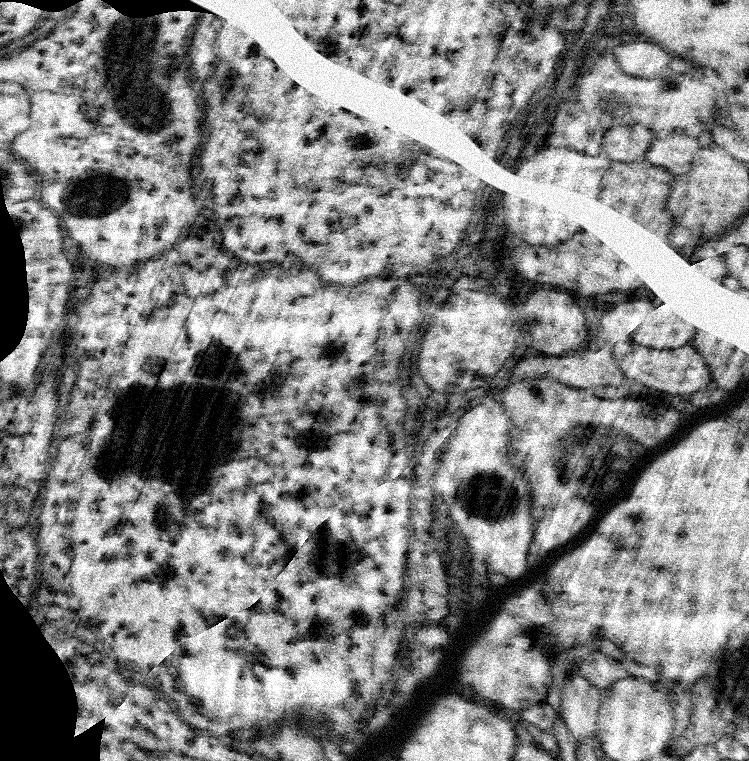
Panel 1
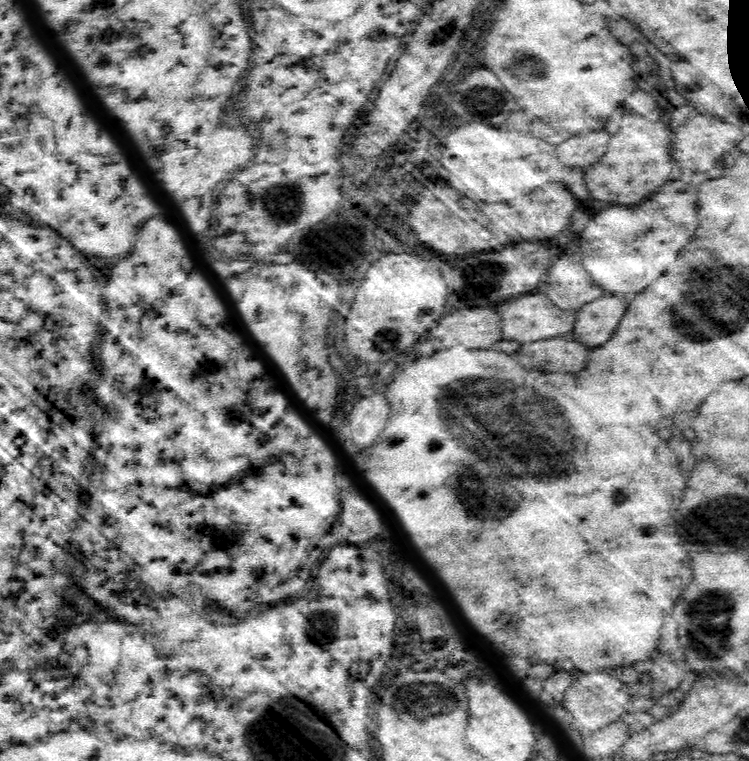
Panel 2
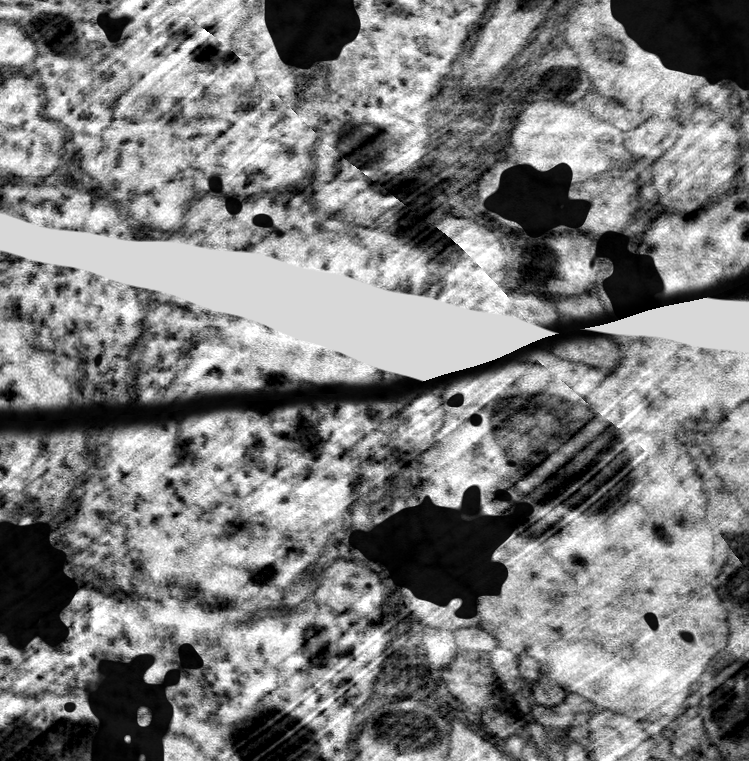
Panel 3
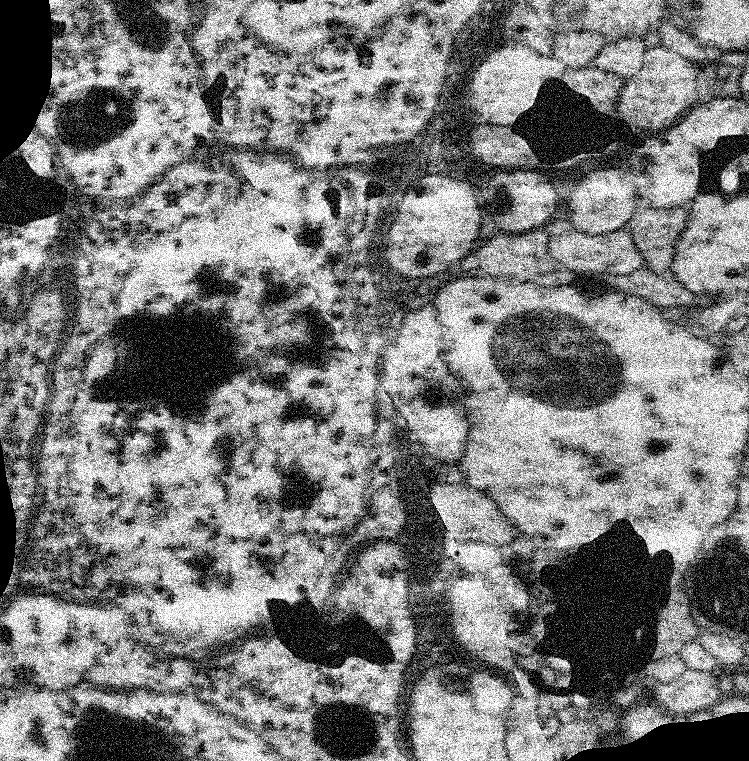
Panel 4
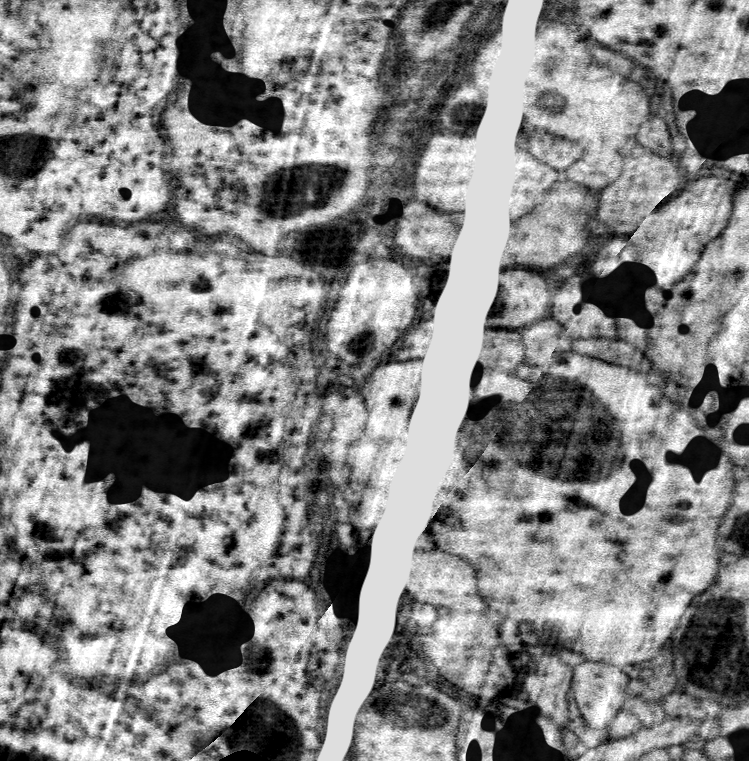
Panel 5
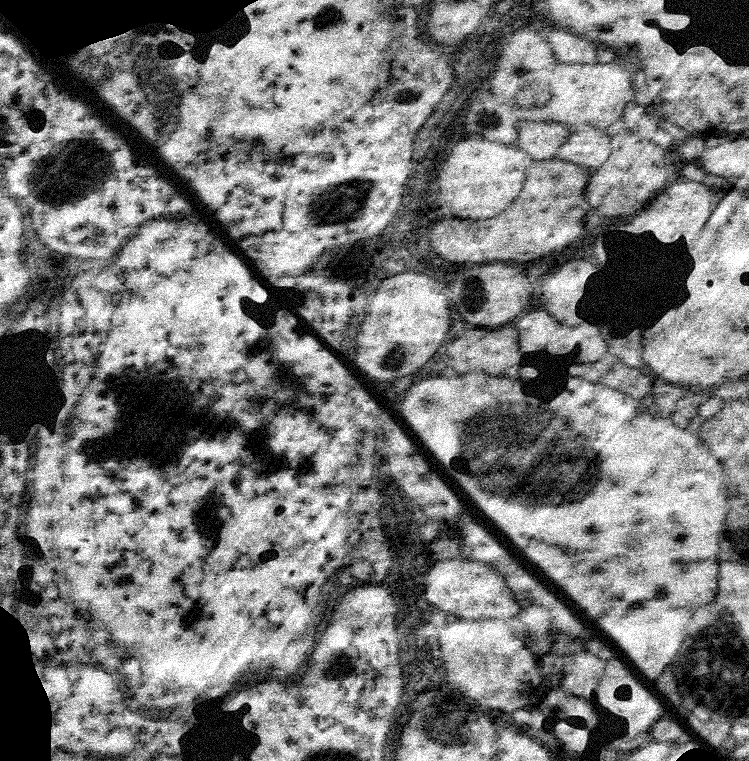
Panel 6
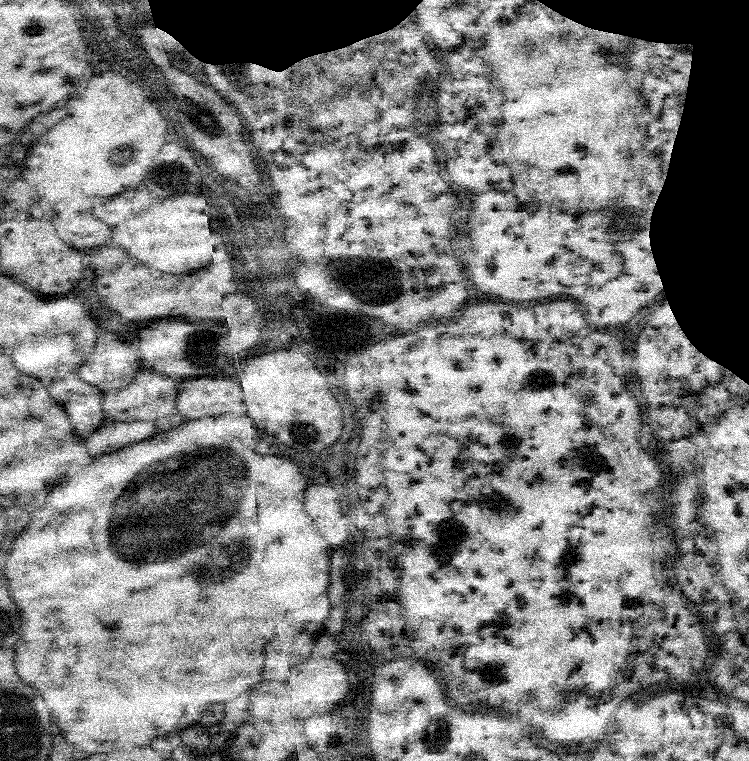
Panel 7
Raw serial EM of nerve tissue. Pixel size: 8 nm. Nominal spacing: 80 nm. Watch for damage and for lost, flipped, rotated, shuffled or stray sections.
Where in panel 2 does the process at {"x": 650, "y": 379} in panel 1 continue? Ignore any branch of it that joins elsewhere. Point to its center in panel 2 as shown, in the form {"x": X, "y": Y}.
{"x": 526, "y": 319}

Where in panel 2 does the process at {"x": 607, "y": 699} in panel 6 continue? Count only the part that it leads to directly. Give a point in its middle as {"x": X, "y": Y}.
{"x": 598, "y": 699}

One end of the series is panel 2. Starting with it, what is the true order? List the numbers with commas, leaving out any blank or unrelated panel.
2, 3, 7, 5, 6, 4, 1

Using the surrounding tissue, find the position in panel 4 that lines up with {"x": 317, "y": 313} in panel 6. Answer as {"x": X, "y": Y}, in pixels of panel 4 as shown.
{"x": 345, "y": 211}

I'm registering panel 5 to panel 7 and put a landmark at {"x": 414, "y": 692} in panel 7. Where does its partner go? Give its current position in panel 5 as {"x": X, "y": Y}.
{"x": 273, "y": 612}

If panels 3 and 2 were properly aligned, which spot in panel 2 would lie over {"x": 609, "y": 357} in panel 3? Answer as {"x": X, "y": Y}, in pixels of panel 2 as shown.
{"x": 586, "y": 359}

